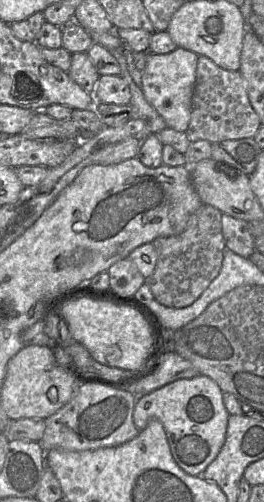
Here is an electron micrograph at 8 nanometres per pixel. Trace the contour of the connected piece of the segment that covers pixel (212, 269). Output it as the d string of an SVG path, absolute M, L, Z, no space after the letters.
M202 205L190 216L182 233L159 237L152 242L158 260L153 274L145 283L150 287L157 302L177 309L190 306L217 277L226 249L222 234L222 214L213 206Z

